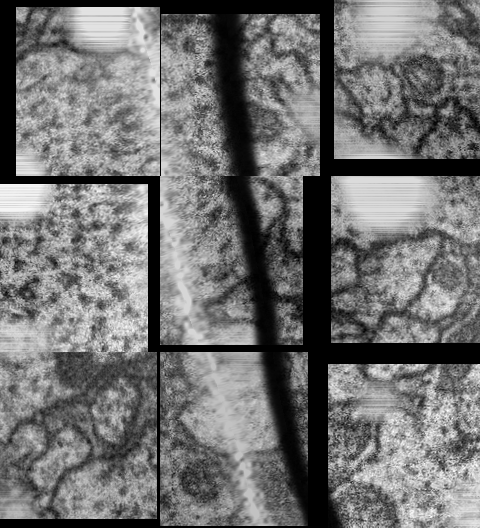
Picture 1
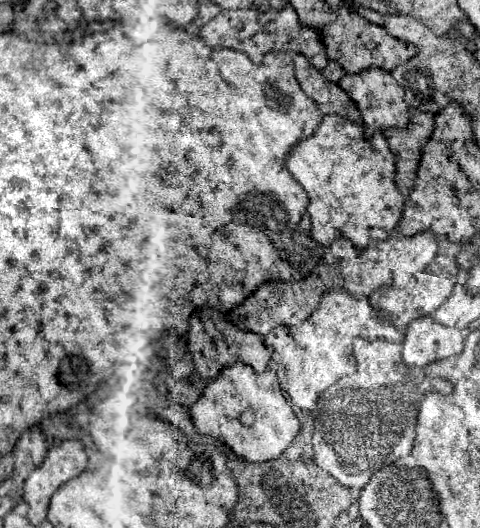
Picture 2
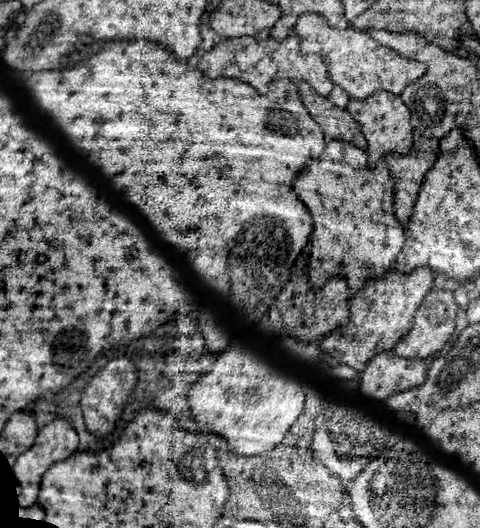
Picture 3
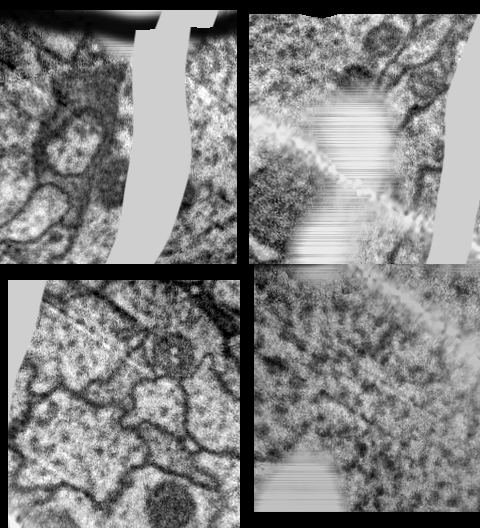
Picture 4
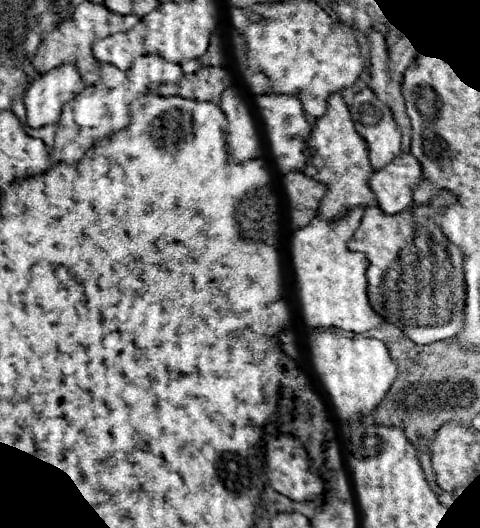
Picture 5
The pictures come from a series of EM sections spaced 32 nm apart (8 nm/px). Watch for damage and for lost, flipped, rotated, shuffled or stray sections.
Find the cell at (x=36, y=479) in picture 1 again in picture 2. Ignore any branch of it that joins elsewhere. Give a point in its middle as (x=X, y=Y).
(x=66, y=461)

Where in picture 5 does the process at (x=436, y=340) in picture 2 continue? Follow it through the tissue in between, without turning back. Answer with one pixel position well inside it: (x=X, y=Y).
(x=395, y=185)

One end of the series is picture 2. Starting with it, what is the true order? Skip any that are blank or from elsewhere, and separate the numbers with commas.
2, 3, 1, 5, 4

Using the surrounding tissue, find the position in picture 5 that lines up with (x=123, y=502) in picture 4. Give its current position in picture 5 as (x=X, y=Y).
(x=218, y=149)

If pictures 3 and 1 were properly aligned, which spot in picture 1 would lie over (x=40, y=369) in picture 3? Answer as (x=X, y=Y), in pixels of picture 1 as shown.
(x=49, y=377)

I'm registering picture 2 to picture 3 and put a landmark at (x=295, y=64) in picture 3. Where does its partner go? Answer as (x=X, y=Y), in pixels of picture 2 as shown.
(x=290, y=38)

